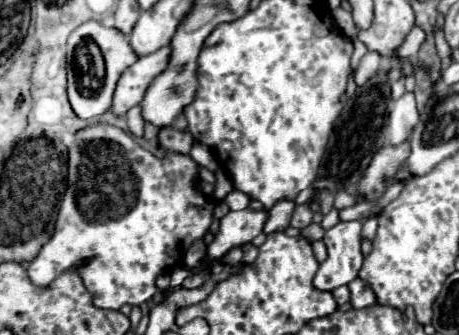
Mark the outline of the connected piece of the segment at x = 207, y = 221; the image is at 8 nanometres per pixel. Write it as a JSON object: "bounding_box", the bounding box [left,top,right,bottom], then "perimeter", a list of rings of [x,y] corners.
{"bounding_box":[28,124,214,310],"perimeter":[[[92,124],[92,126],[84,128],[84,130],[78,130],[74,144],[68,148],[68,188],[66,188],[66,194],[64,194],[62,204],[60,204],[60,212],[58,212],[58,218],[56,218],[56,230],[54,230],[52,238],[42,246],[42,250],[38,252],[38,256],[30,262],[30,266],[28,266],[30,280],[36,286],[48,286],[62,272],[74,268],[78,262],[86,262],[86,266],[80,268],[80,276],[82,276],[82,282],[84,282],[86,290],[90,292],[90,296],[94,298],[94,304],[98,308],[120,310],[122,304],[140,306],[142,302],[150,300],[158,292],[158,288],[154,284],[156,278],[162,272],[178,266],[182,262],[184,252],[192,246],[192,242],[204,238],[204,234],[210,230],[210,224],[212,224],[212,212],[214,212],[214,200],[208,198],[202,192],[202,188],[200,188],[200,176],[198,176],[198,164],[188,154],[170,154],[170,156],[158,158],[152,152],[148,152],[146,148],[142,148],[140,144],[136,144],[134,136],[130,132],[124,132],[124,130],[120,130],[116,126],[110,126],[110,124]]]}

